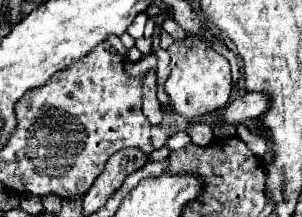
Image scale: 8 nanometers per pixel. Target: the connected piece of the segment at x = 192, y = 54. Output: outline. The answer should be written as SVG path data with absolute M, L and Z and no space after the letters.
M187 36L183 40L177 40L171 48L171 74L165 82L165 92L171 100L173 110L193 122L199 116L213 114L219 108L223 108L231 94L231 70L229 60L215 52L209 44L201 42L195 36Z

